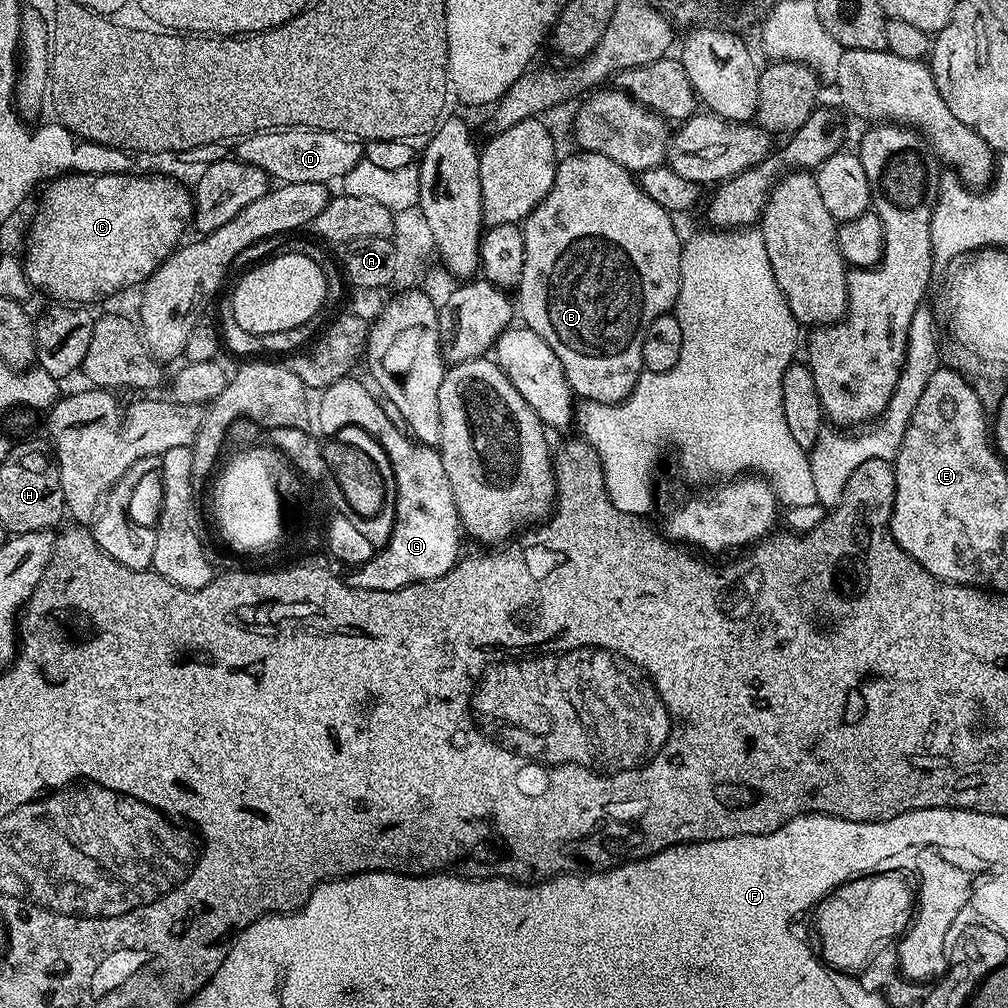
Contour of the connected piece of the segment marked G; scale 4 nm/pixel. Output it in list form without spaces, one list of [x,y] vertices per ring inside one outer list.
[[[352,379],[334,382],[319,393],[324,401],[324,412],[317,416],[315,413],[314,420],[325,424],[329,430],[353,424],[366,430],[366,434],[380,443],[394,470],[396,521],[387,544],[364,564],[353,567],[349,571],[352,573],[346,576],[346,583],[350,588],[362,590],[398,590],[423,580],[437,580],[455,566],[462,552],[462,529],[454,506],[450,478],[446,478],[446,466],[442,466],[442,458],[433,445],[422,444],[413,438],[393,419],[379,399],[372,401],[371,387],[368,389],[362,381]]]

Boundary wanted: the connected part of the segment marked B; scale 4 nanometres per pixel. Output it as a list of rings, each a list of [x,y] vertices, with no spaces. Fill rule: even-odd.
[[[573,151],[573,156],[568,156],[559,161],[554,174],[554,184],[550,186],[550,192],[535,210],[533,210],[522,222],[524,230],[524,245],[526,246],[526,262],[522,262],[522,278],[518,285],[518,316],[554,354],[558,354],[558,362],[562,362],[566,378],[570,382],[573,393],[581,401],[593,400],[599,404],[619,404],[632,393],[638,382],[640,373],[645,371],[642,358],[642,342],[644,332],[654,322],[654,318],[669,315],[675,309],[676,299],[680,293],[680,250],[682,236],[676,233],[672,225],[673,213],[667,212],[650,194],[641,190],[637,177],[624,168],[614,158],[606,158],[606,154],[597,152]]]

